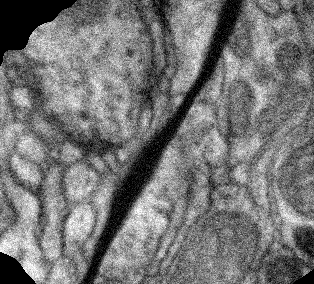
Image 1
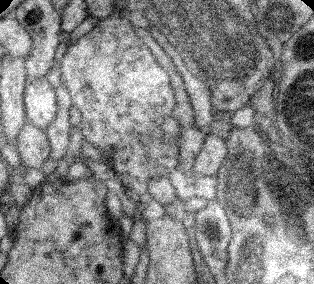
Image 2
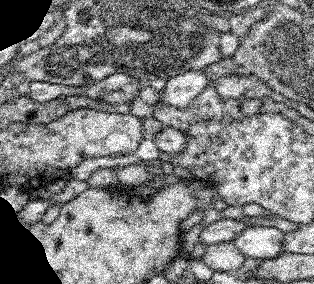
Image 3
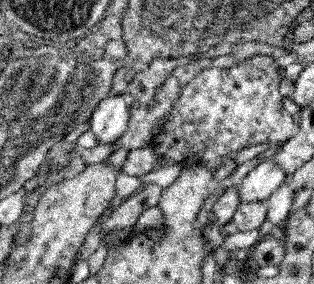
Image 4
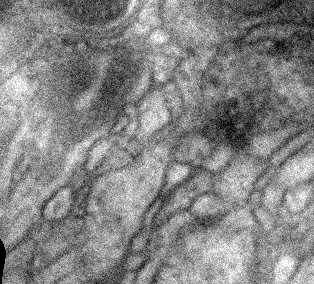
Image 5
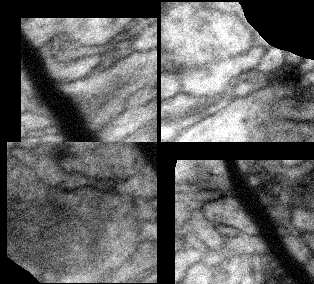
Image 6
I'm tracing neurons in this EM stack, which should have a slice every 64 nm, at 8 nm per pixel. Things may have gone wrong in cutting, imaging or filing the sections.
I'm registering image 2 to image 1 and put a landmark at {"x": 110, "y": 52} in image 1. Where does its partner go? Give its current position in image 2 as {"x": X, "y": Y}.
{"x": 78, "y": 270}

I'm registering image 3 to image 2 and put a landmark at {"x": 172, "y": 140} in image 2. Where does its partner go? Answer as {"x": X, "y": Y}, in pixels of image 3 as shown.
{"x": 212, "y": 118}

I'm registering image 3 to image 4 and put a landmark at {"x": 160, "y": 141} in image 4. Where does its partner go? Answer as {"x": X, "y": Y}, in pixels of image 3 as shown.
{"x": 203, "y": 143}

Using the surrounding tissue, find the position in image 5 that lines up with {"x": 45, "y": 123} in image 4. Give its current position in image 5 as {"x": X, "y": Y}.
{"x": 89, "y": 116}

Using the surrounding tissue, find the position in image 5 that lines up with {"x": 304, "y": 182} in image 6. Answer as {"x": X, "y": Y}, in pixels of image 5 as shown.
{"x": 260, "y": 250}

